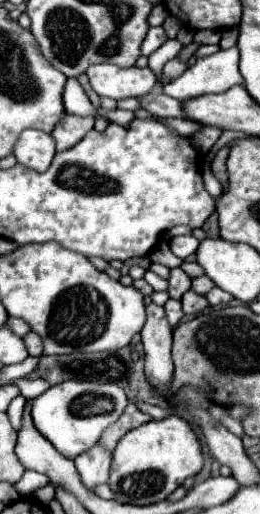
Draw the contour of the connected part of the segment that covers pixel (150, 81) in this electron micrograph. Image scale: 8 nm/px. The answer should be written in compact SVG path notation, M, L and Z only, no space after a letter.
M97 64L89 66L87 70L91 88L99 96L107 96L113 100L123 100L123 98L141 98L153 90L157 84L157 76L153 70L147 68L119 68L113 64Z

